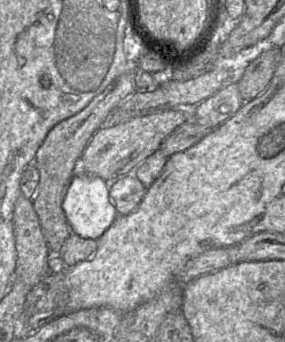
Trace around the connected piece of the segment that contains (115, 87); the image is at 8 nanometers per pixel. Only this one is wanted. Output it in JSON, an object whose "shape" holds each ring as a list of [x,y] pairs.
{"shape":[[[136,69],[121,74],[83,109],[54,125],[36,152],[34,164],[39,170],[39,183],[32,202],[50,252],[60,253],[70,235],[62,203],[74,176],[76,161],[82,156],[93,134],[104,124],[109,112],[136,91],[135,74]]]}

